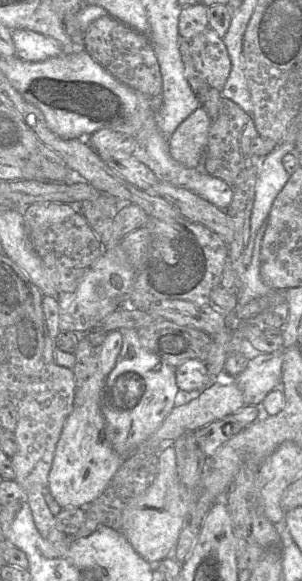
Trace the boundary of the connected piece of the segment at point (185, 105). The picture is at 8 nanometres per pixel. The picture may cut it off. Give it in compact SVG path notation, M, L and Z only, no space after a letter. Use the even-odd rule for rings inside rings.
M162 77L162 103L156 112L156 122L160 132L166 137L170 136L175 129L200 106L200 102L191 90L190 85L186 80L184 81L183 78L184 77L182 77L182 82L175 83L174 90L174 84L168 84L168 82L165 81L165 77Z

